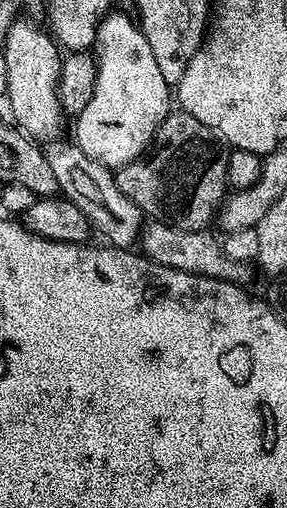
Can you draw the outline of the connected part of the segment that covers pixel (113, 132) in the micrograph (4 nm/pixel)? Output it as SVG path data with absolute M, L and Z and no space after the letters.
M108 17L100 25L97 35L98 45L103 45L103 56L98 63L99 76L92 94L92 100L85 110L74 119L75 136L73 142L89 157L95 157L101 163L118 168L129 164L133 160L144 157L145 151L150 147L156 130L167 117L173 106L173 90L167 87L167 78L158 66L156 51L151 50L148 39L141 33L138 25L131 26L127 18Z

